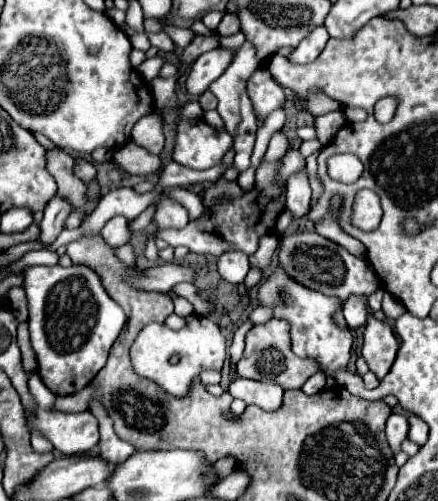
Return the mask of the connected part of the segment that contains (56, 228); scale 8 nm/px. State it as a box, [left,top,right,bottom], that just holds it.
[38,198,70,246]

